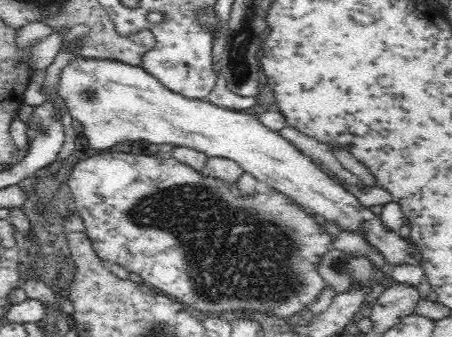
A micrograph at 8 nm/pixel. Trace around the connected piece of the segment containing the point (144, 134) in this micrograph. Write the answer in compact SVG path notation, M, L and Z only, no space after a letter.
M77 57L71 60L71 62L64 68L62 74L59 78L59 86L58 86L58 105L64 110L66 116L69 119L73 119L83 125L84 133L85 133L85 141L90 148L95 148L101 152L107 152L107 149L114 149L119 147L137 147L135 144L141 144L141 146L153 146L157 147L158 145L165 145L169 144L172 147L189 147L192 150L197 150L201 152L206 158L213 157L213 158L221 158L222 160L231 160L235 162L245 173L253 176L259 180L259 182L265 182L265 184L269 184L273 188L277 189L279 192L283 192L286 197L290 199L296 200L299 204L301 204L302 208L308 212L312 212L314 215L317 215L319 218L325 220L325 222L331 224L337 224L341 229L345 229L345 231L356 231L356 230L366 230L369 233L369 241L371 244L377 248L377 250L381 250L383 254L385 254L385 258L391 262L391 264L401 265L401 264L414 264L419 265L422 261L420 256L420 251L413 247L412 241L408 236L398 236L396 232L392 232L386 228L385 224L379 219L377 216L373 214L372 211L369 209L363 208L357 198L353 196L353 194L349 194L343 186L339 186L333 178L329 178L315 162L311 162L307 156L303 156L301 151L295 146L291 146L291 143L287 142L285 138L282 138L278 132L270 130L267 126L264 126L258 118L251 116L252 114L245 113L245 112L234 112L234 110L218 108L217 105L210 104L205 101L201 100L190 100L189 97L180 96L172 90L169 90L165 87L164 84L161 84L159 80L157 80L154 76L151 76L145 69L142 69L140 66L131 66L131 64L125 64L125 62L119 62L119 60L112 60L112 59L93 59L87 57Z

